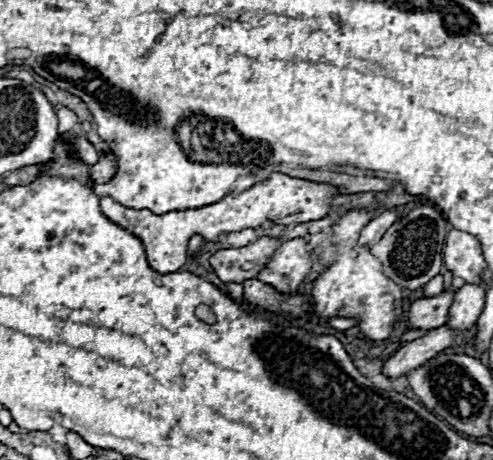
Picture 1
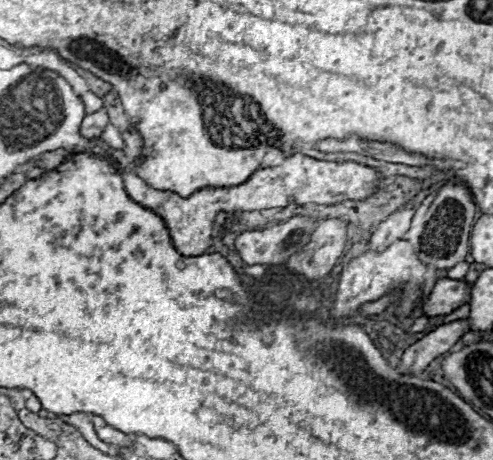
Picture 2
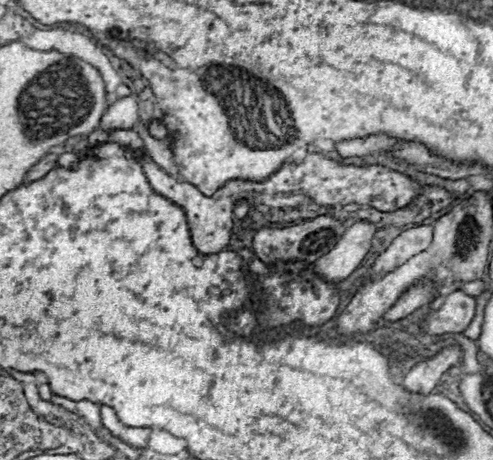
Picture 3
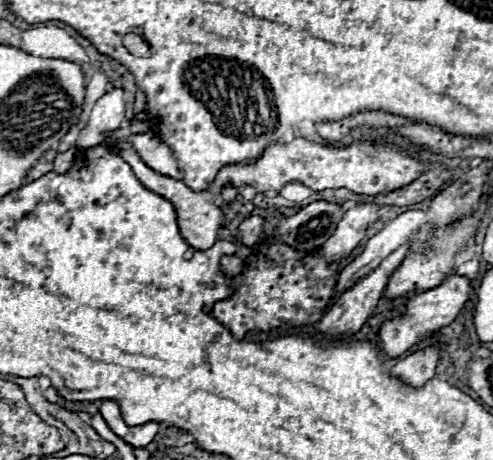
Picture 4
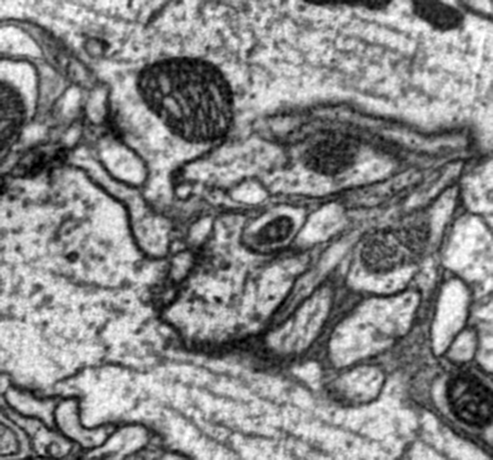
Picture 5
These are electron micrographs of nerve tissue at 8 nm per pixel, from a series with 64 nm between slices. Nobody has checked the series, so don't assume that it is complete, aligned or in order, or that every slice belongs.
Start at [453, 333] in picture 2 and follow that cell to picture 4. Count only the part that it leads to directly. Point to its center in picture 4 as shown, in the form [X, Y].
[419, 368]

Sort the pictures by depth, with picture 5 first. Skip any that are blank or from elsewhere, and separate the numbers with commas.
5, 4, 3, 2, 1

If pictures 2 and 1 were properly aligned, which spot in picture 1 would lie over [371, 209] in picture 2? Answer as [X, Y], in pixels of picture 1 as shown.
[344, 225]

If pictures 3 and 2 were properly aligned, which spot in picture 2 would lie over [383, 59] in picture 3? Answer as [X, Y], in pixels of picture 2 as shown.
[349, 50]

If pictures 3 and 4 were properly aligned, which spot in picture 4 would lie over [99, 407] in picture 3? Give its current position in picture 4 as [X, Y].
[100, 406]

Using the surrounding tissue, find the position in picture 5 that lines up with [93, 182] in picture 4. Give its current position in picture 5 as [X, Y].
[50, 184]

